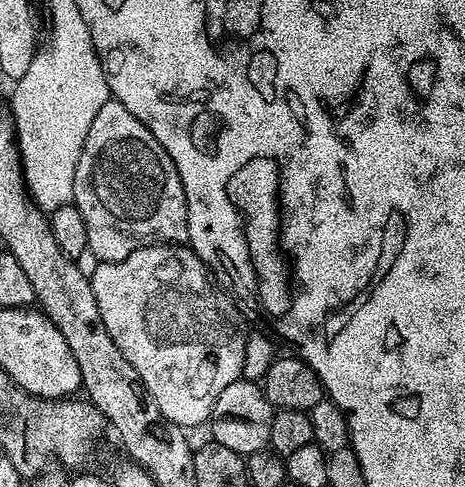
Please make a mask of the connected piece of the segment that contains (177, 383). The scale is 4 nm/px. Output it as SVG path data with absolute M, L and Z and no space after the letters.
M182 243L140 247L140 251L132 251L132 255L128 255L128 259L103 261L95 266L94 273L92 269L89 278L92 291L96 295L96 307L100 307L100 319L104 319L104 327L108 327L108 335L112 335L112 343L116 343L116 347L120 347L120 355L124 355L124 359L128 359L128 363L132 363L132 367L136 367L136 375L140 375L140 379L144 383L148 395L152 395L156 407L160 407L164 420L172 425L180 425L186 431L190 431L193 425L205 426L210 420L220 391L224 391L224 387L228 387L228 383L236 383L243 376L248 322L242 316L242 310L233 300L227 299L219 292L205 263L194 254L193 249Z

